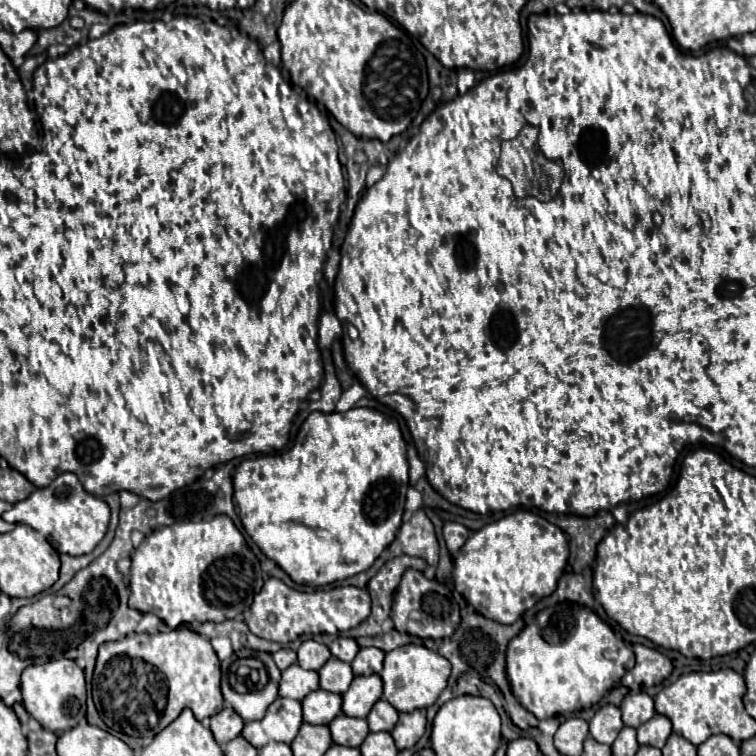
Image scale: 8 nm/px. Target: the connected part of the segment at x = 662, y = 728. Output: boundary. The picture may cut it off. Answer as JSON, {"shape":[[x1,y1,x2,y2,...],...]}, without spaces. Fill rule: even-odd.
{"shape":[[655,714,649,722,637,728,637,742,655,746,655,748,663,748,669,734,671,734,671,722,665,716]]}

